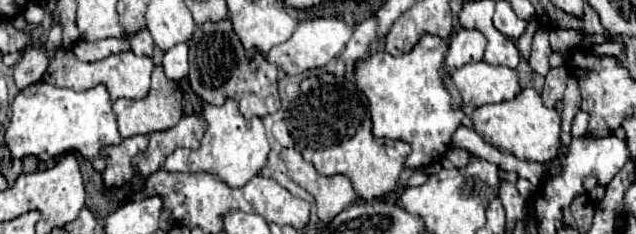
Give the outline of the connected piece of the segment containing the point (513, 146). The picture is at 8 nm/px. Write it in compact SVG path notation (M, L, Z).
M534 89L520 91L514 99L496 105L482 105L470 113L474 131L492 147L514 155L516 159L548 163L558 155L560 115L556 109L548 109L542 97Z

